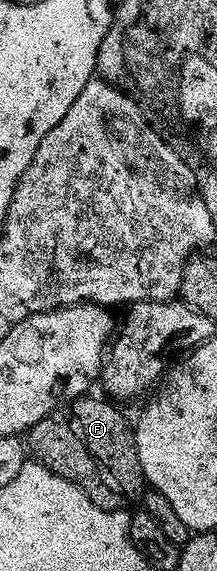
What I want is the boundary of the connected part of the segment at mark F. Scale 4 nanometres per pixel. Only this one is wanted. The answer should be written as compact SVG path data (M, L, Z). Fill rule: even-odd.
M84 394L78 400L70 401L66 406L54 408L41 422L31 427L29 448L35 451L34 459L53 470L59 477L77 485L91 502L99 509L122 511L128 509L131 502L135 503L142 497L146 480L141 470L141 462L135 449L135 434L132 425L118 412L110 399L94 400L94 395Z

